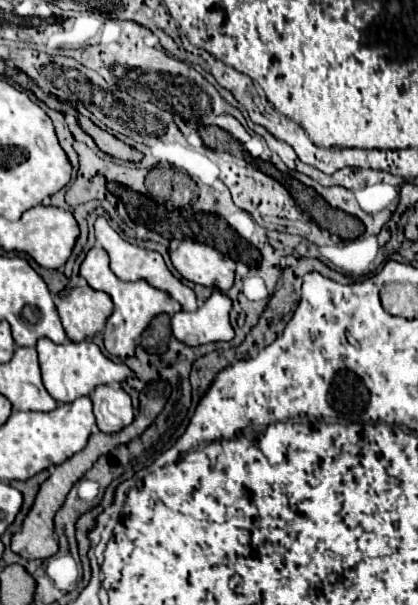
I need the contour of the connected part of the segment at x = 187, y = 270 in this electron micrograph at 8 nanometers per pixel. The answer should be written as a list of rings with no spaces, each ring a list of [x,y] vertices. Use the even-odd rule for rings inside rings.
[[[182,240],[170,254],[170,260],[182,278],[194,284],[216,288],[220,292],[228,292],[234,286],[236,262],[206,244]]]

